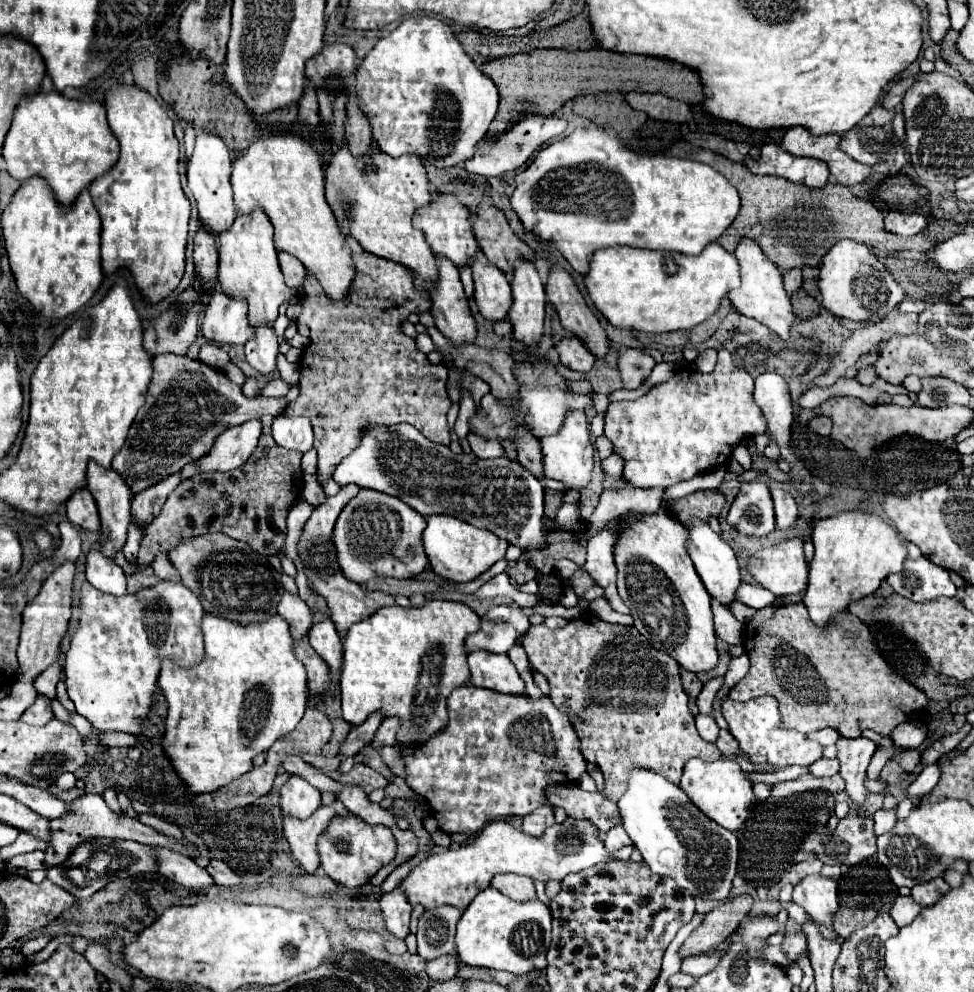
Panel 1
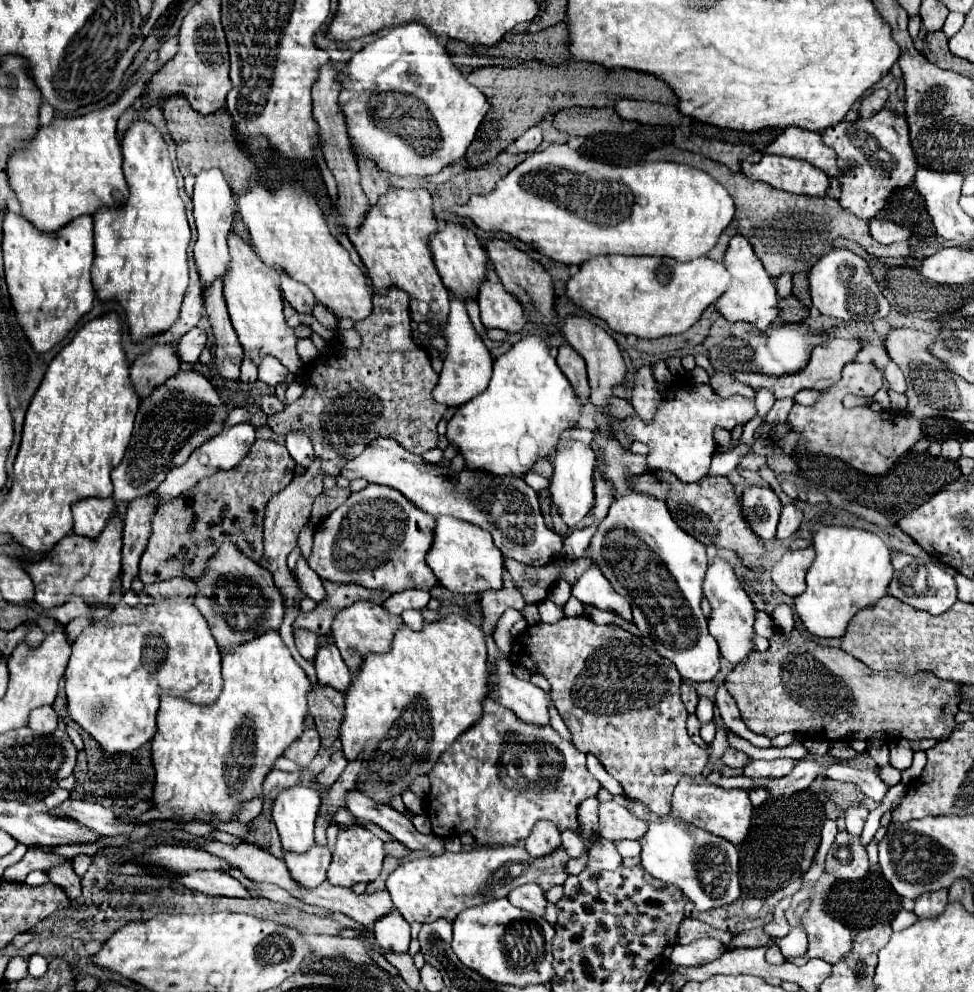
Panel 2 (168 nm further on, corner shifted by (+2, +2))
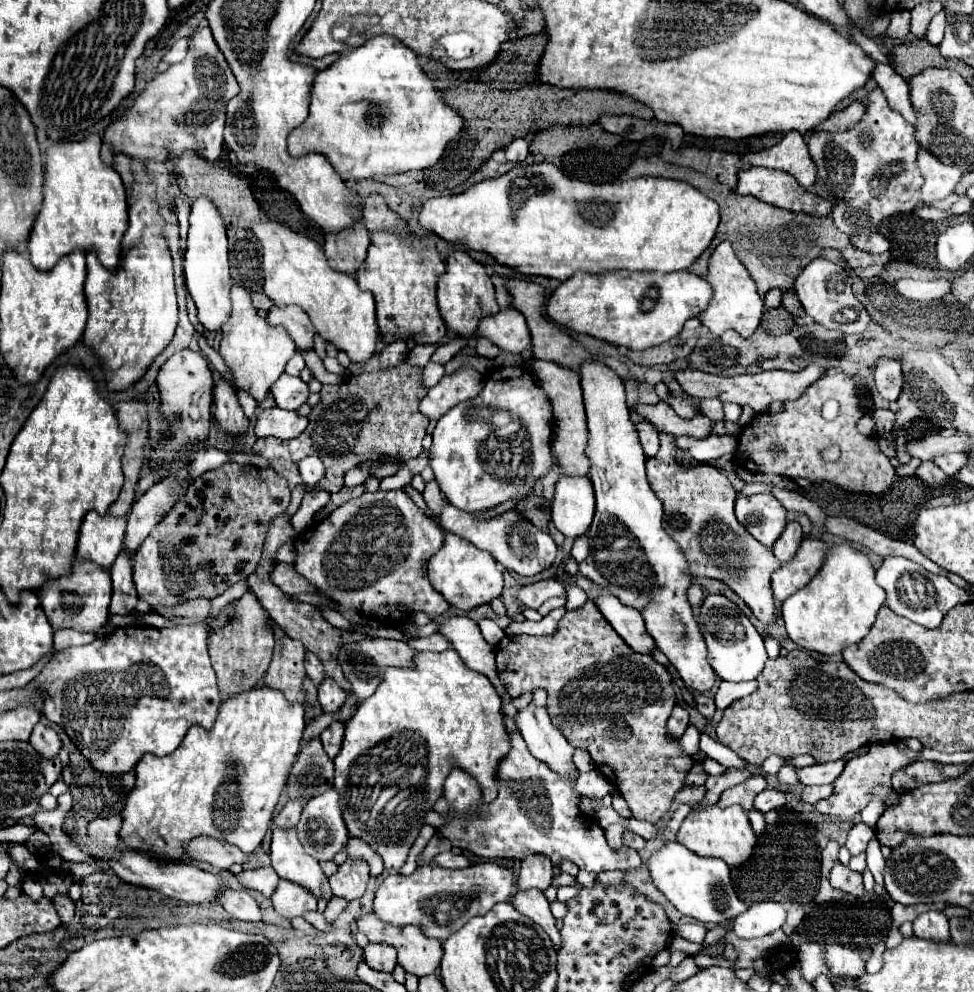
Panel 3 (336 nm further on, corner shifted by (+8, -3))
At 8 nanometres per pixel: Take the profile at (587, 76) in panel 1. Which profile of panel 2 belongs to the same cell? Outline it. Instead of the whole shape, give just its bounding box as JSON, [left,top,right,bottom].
[464,61,676,169]

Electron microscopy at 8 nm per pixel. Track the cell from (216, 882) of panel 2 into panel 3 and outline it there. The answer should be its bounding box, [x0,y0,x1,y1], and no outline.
[218,888,262,922]

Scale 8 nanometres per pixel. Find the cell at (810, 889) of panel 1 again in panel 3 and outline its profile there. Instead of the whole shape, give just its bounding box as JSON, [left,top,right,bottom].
[824,944,864,976]

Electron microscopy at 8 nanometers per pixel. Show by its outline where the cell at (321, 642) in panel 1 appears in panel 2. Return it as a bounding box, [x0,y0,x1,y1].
[316,643,352,693]

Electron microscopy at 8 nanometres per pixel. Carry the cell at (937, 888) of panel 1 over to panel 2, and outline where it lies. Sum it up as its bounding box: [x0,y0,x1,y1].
[914,891,948,919]

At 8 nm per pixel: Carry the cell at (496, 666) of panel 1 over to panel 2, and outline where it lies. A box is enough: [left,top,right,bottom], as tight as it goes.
[492,657,552,727]

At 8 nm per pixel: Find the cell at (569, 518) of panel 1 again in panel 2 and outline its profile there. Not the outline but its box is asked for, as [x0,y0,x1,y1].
[550,441,596,527]

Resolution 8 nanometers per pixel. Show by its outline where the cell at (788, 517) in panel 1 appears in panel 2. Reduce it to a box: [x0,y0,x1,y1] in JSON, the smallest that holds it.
[776,503,802,539]

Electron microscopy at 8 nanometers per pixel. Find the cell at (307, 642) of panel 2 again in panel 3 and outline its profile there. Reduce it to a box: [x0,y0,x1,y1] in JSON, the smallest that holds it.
[304,652,324,684]

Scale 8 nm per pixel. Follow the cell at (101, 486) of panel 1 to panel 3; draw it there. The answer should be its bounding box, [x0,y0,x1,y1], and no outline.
[38,558,112,632]

